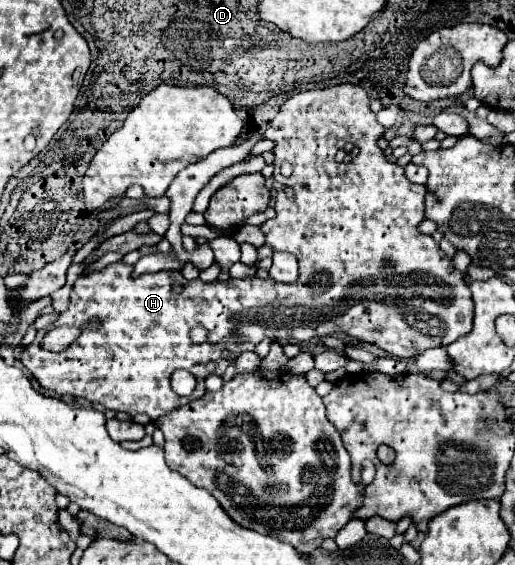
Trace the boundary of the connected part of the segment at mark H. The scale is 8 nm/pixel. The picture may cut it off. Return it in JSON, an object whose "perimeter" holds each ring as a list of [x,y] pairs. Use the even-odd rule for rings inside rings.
{"perimeter":[[[338,84],[288,98],[270,128],[264,132],[264,138],[276,142],[274,180],[290,186],[296,198],[288,200],[284,192],[278,192],[274,206],[276,216],[266,220],[260,230],[266,236],[264,244],[272,246],[272,250],[290,252],[298,258],[298,282],[272,286],[250,286],[250,280],[234,278],[226,282],[202,282],[200,278],[186,282],[180,272],[172,270],[134,276],[132,266],[116,262],[76,280],[70,294],[70,308],[62,312],[54,324],[38,330],[36,340],[22,350],[20,362],[42,388],[52,390],[58,396],[72,394],[92,404],[102,404],[114,412],[128,412],[132,416],[148,414],[150,420],[156,420],[170,410],[204,396],[204,378],[208,372],[202,364],[216,360],[216,374],[224,376],[230,366],[224,352],[228,350],[232,356],[240,356],[246,350],[254,350],[262,338],[304,342],[344,332],[358,340],[372,342],[392,356],[410,358],[428,348],[448,346],[458,336],[468,334],[474,316],[470,288],[432,236],[418,232],[418,224],[424,220],[426,188],[412,184],[404,174],[404,166],[386,160],[384,150],[378,146],[384,131],[384,126],[378,124],[376,114],[370,110],[366,90],[358,84]],[[352,148],[356,148],[356,156],[348,156]],[[176,282],[182,284],[182,292],[174,292]],[[90,318],[100,318],[102,326],[98,330],[80,332],[80,336],[62,352],[42,348],[40,340],[54,330],[54,326],[84,326]],[[194,326],[204,326],[208,330],[206,342],[192,342],[190,332]],[[308,326],[312,326],[314,332],[308,332]],[[232,330],[238,330],[242,340],[232,340]],[[178,368],[186,368],[196,376],[198,384],[192,396],[180,398],[170,390],[170,376]]]}

